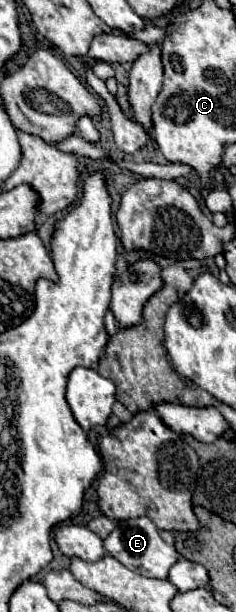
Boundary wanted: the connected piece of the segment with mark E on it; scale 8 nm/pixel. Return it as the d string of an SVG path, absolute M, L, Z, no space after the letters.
M148 517L118 521L114 531L104 539L104 551L108 555L112 555L114 559L118 559L128 569L132 569L132 571L136 571L144 577L158 577L158 579L166 579L168 569L180 559L178 551L172 545L166 545L162 541L162 537L158 535L156 525Z

